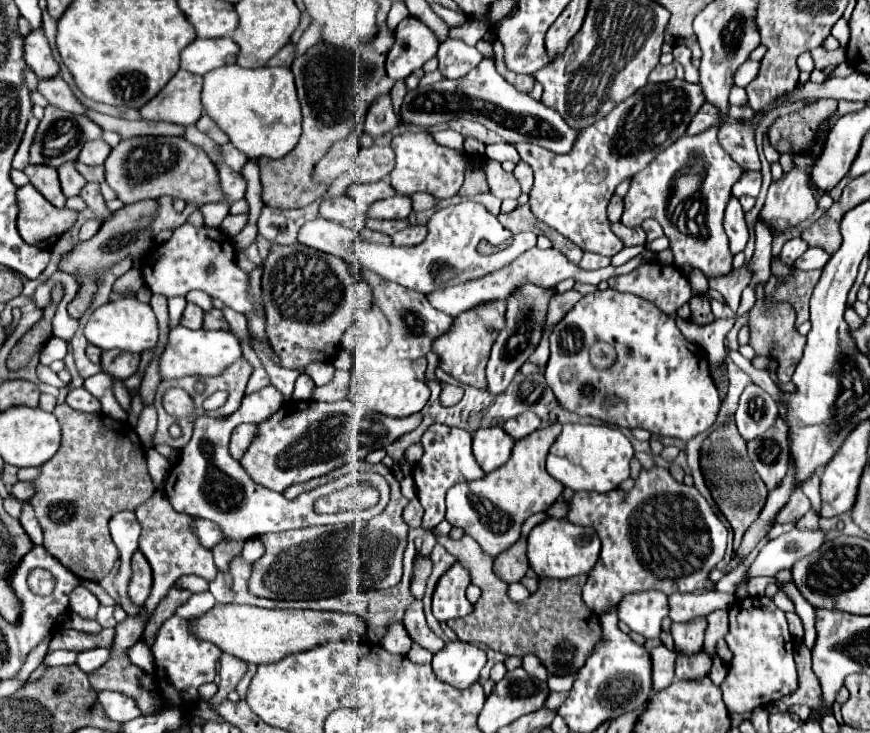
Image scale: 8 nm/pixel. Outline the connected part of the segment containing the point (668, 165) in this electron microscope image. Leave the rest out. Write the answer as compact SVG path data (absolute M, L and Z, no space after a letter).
M718 126L698 136L684 136L662 150L630 182L624 196L622 224L638 226L646 218L660 222L678 266L698 266L708 278L722 278L732 272L732 252L722 228L722 216L734 182L742 168L718 144Z

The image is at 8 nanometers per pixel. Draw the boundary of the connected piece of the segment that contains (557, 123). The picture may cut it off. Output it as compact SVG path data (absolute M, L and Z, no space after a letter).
M484 56L480 66L476 66L476 70L470 70L464 78L440 80L432 86L410 90L400 108L400 120L404 124L414 124L420 128L432 128L436 124L450 122L456 118L476 120L488 130L498 132L510 144L532 142L558 154L570 152L578 134L578 130L568 128L568 124L564 122L564 118L560 118L560 114L556 114L556 110L512 88L496 72L492 56Z

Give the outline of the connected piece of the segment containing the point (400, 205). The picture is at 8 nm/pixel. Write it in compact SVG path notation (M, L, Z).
M392 196L386 200L378 200L370 206L368 216L380 220L404 220L412 212L412 200L408 196Z

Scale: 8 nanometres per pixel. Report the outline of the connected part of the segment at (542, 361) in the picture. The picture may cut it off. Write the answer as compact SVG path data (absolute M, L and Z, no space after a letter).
M544 326L544 333L539 345L536 347L536 350L531 354L528 359L529 363L544 366L548 361L550 350L549 350L549 337L551 335L551 329Z

